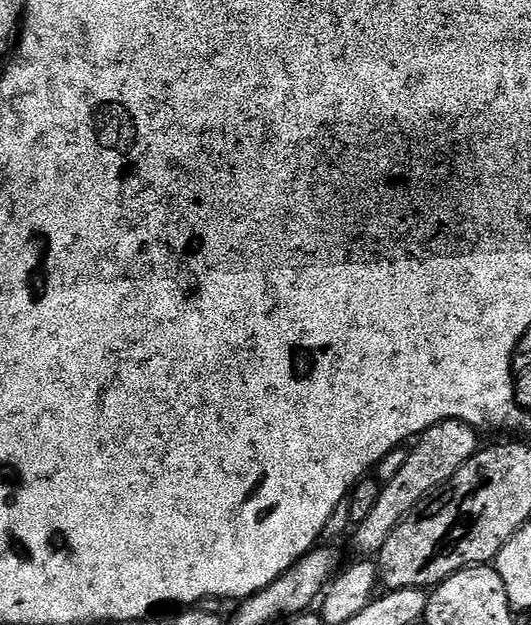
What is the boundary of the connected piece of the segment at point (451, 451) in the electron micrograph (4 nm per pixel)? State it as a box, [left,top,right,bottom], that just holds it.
[353,421,479,555]

